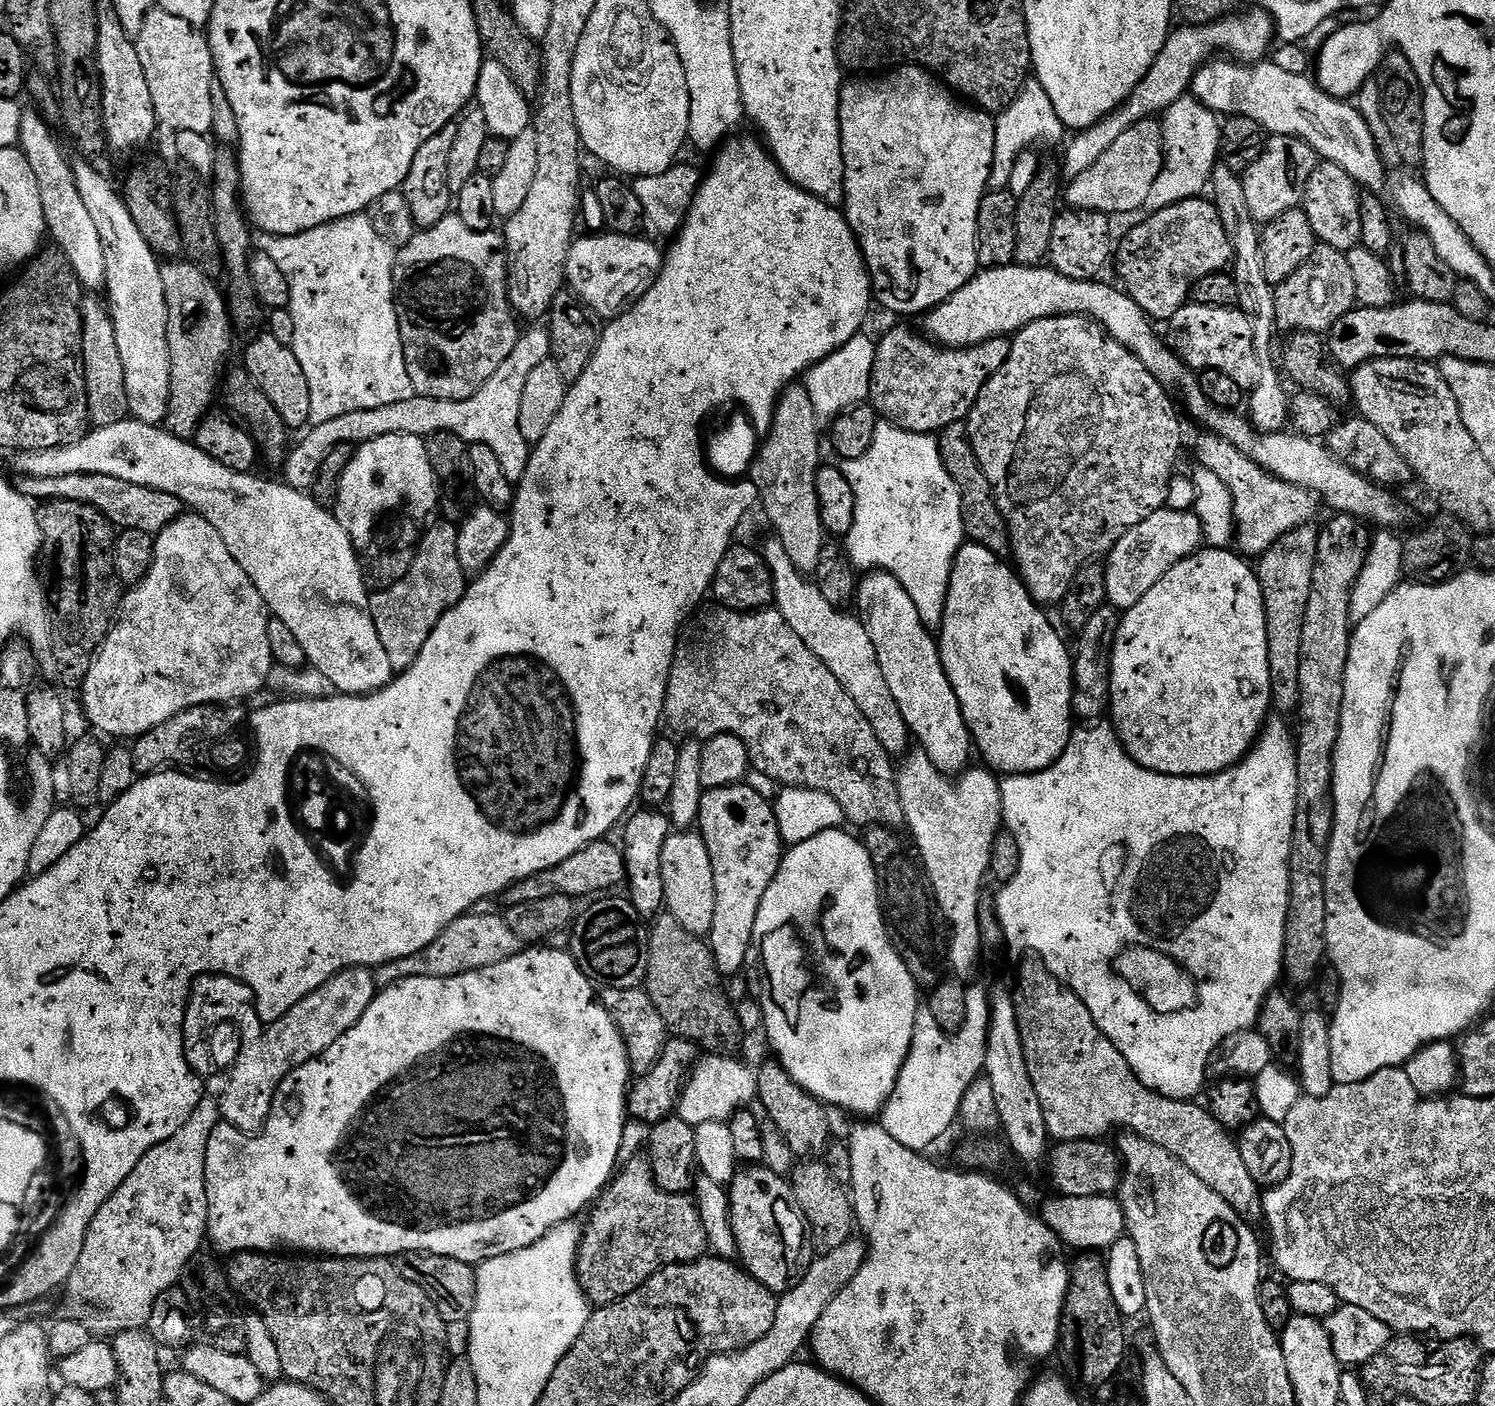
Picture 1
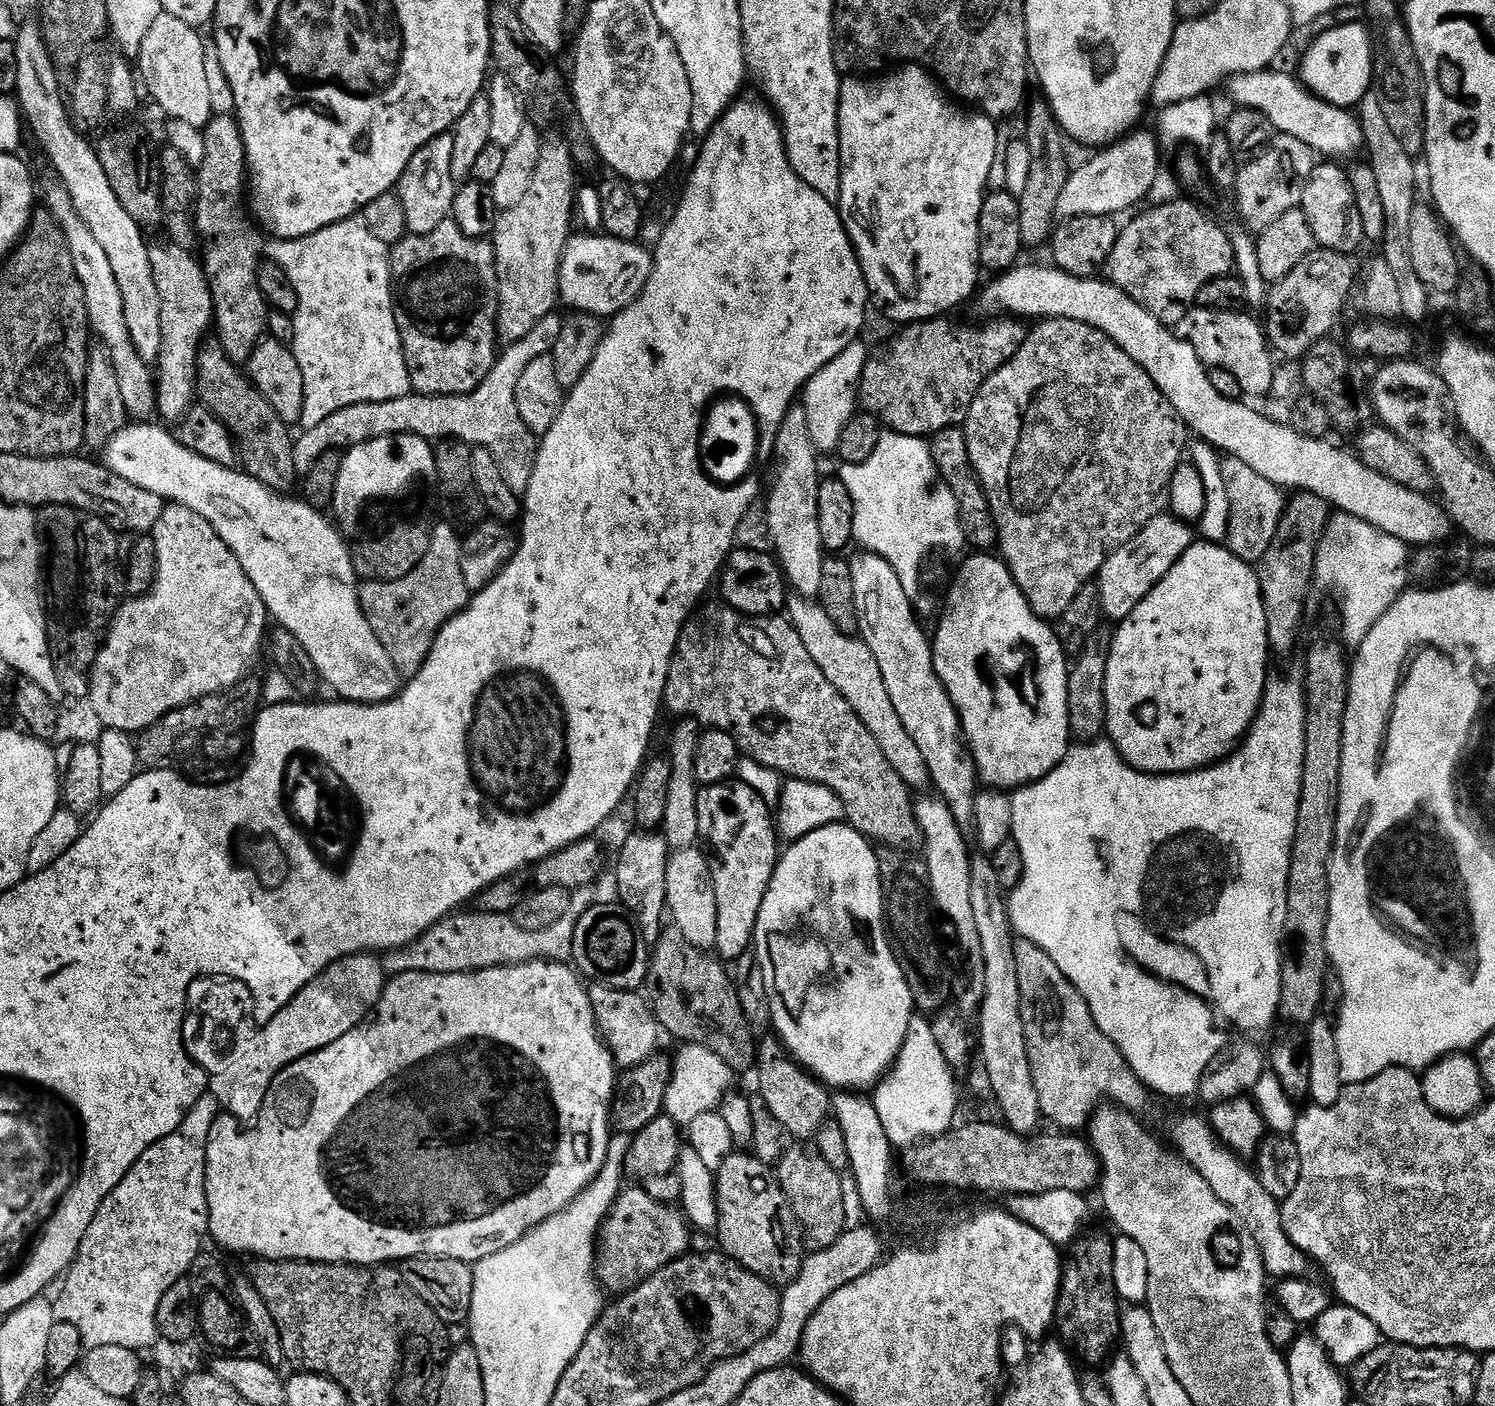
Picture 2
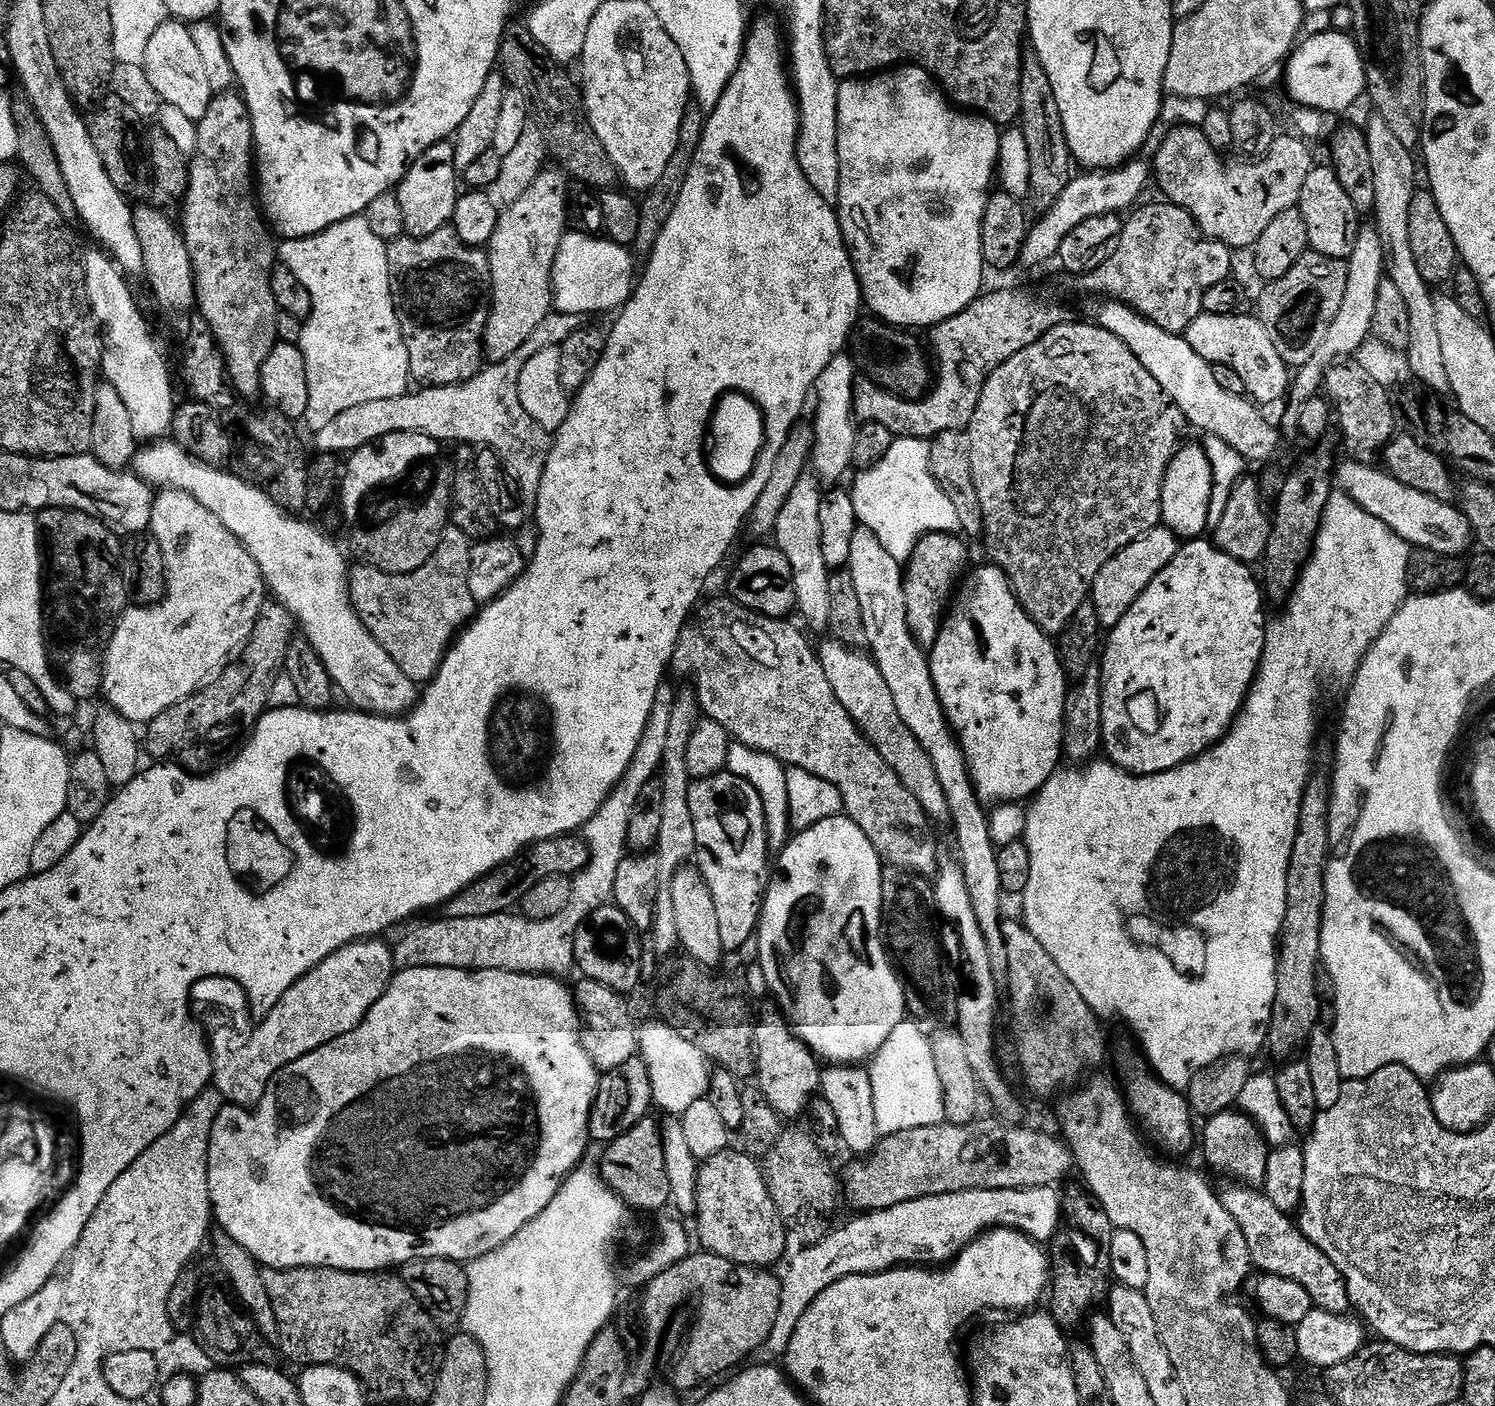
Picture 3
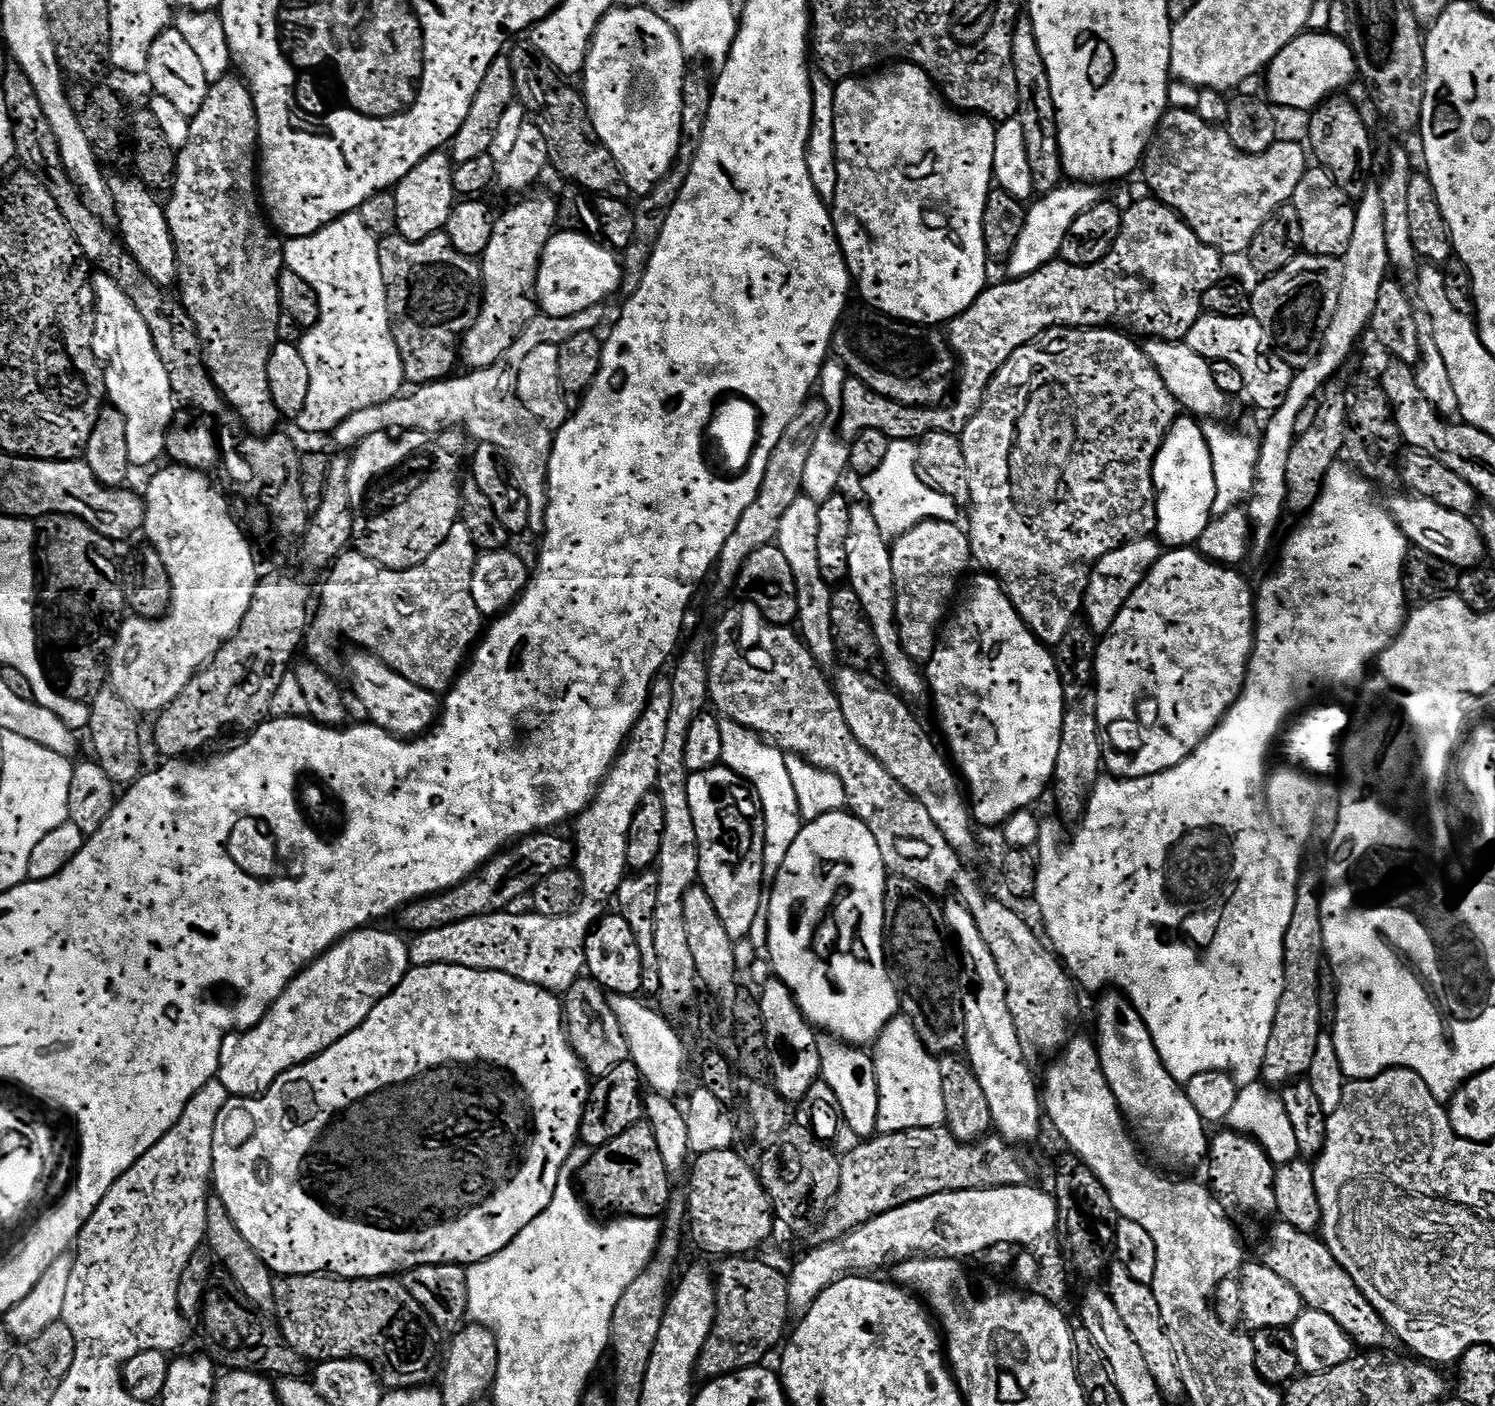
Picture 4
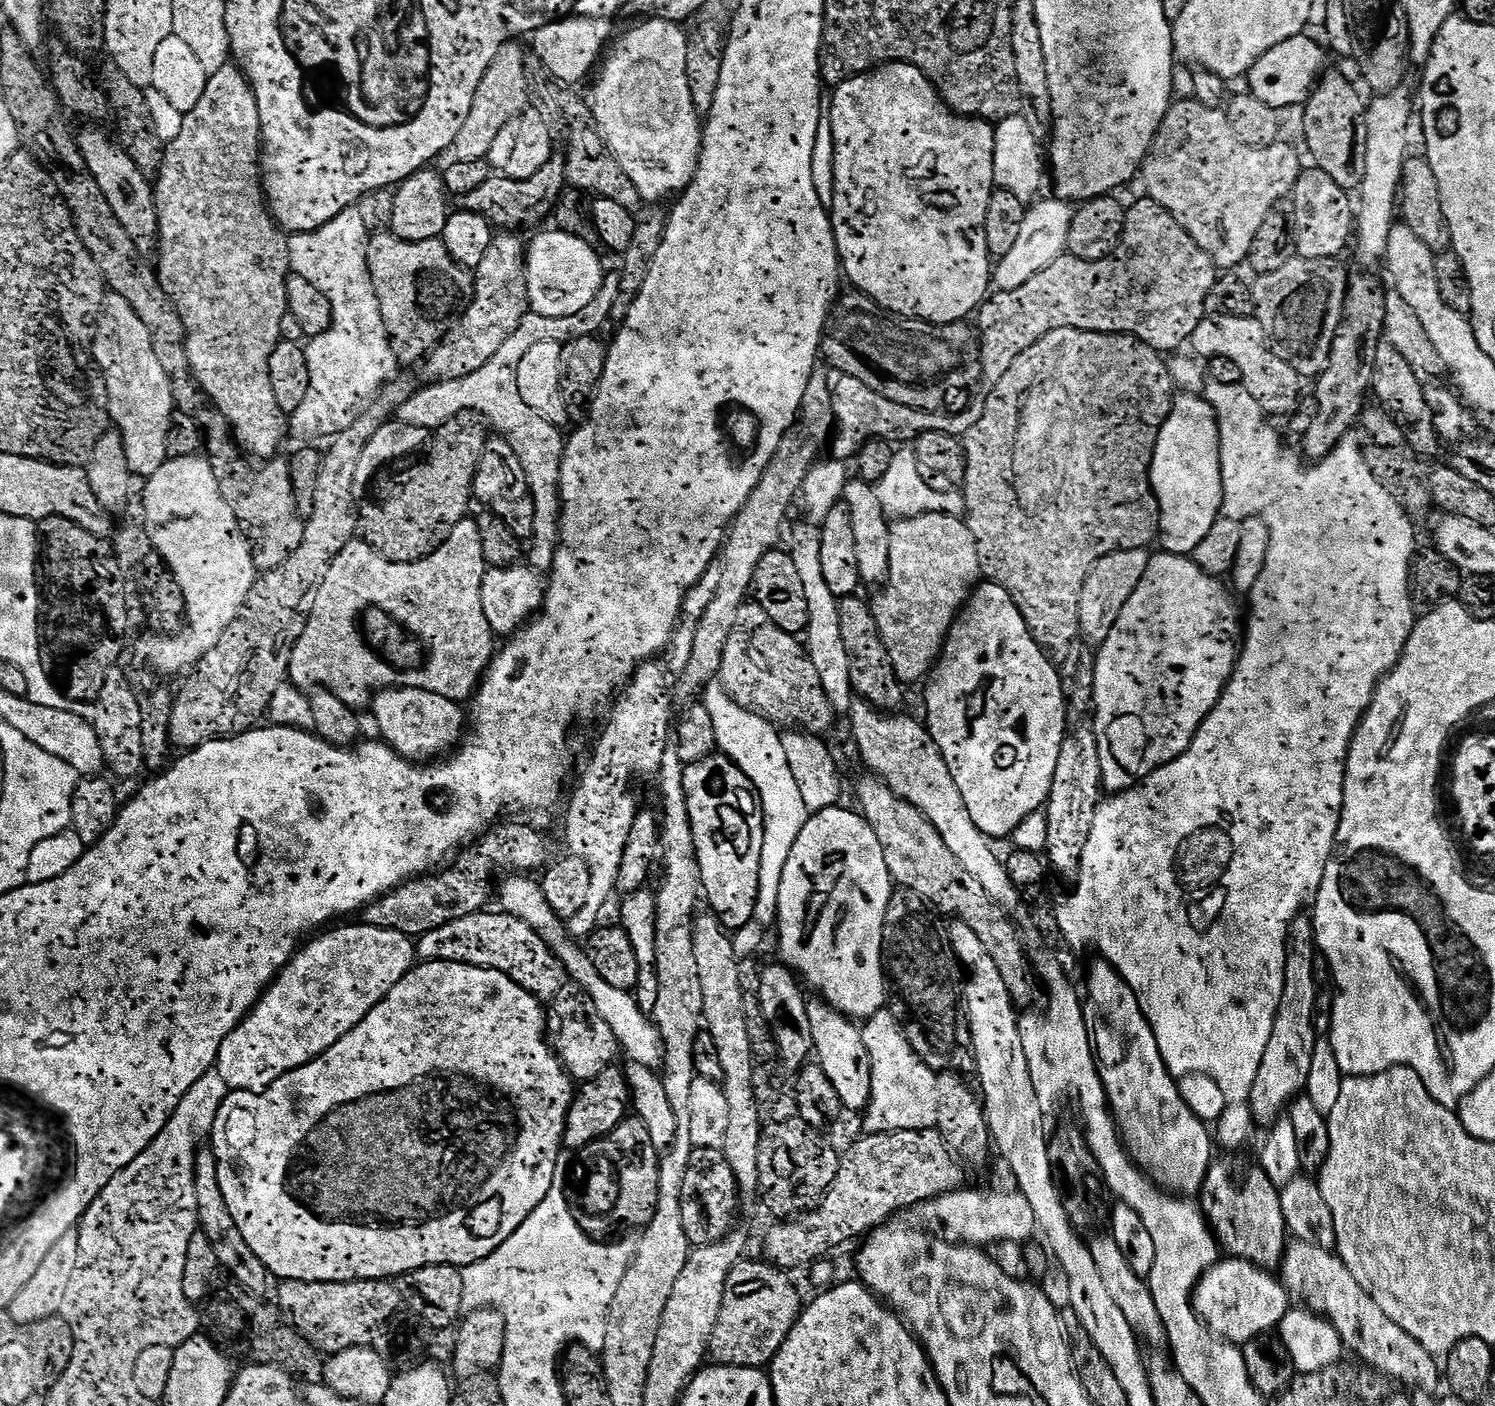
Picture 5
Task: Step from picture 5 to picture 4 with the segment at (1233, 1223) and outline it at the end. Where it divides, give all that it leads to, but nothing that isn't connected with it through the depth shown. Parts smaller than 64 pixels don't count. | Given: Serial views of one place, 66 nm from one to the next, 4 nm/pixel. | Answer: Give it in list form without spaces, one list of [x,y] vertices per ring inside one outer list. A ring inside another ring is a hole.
[[[1220,1130],[1208,1142],[1206,1169],[1212,1179],[1210,1191],[1229,1213],[1257,1212],[1268,1216],[1276,1212],[1274,1184],[1277,1165],[1272,1163],[1262,1145],[1244,1133]]]

